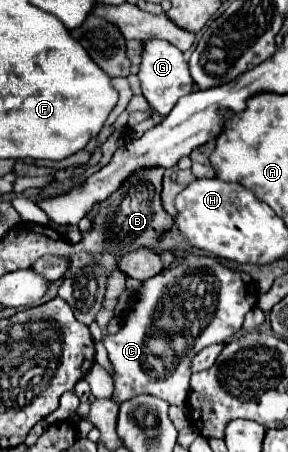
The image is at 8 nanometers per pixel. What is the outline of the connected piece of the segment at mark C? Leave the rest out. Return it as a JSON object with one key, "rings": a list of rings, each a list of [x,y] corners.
{"rings":[[[186,254],[178,264],[172,264],[150,280],[144,280],[140,290],[134,292],[134,304],[120,318],[120,330],[104,340],[108,360],[114,370],[112,398],[122,404],[134,396],[150,394],[166,400],[168,404],[182,406],[190,388],[192,358],[210,344],[220,344],[234,338],[242,330],[244,314],[256,306],[256,300],[256,284],[246,272],[226,268],[216,256],[206,254]]]}

